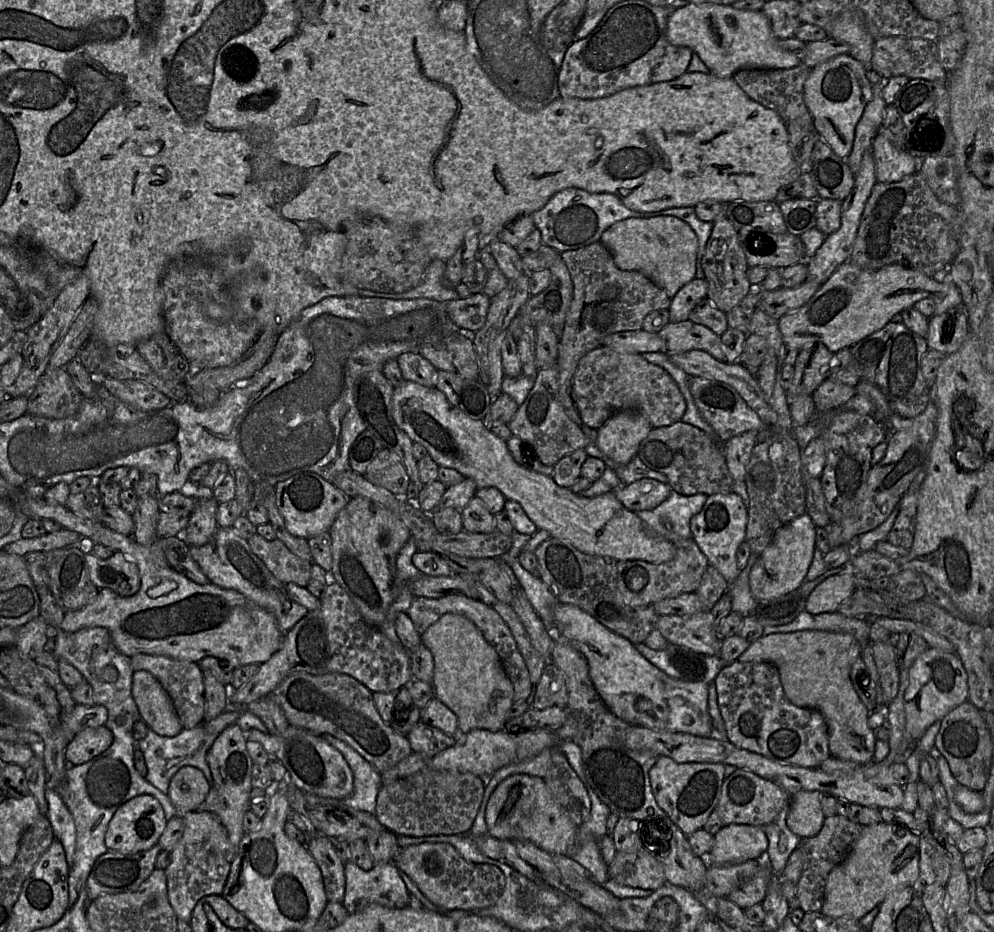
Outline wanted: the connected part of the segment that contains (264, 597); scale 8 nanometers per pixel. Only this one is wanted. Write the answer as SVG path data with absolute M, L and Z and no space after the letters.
M219 527L205 545L190 546L190 554L211 583L224 589L235 590L271 612L284 634L308 613L306 607L290 597L285 584L270 572L264 562L253 553L247 540L232 527Z

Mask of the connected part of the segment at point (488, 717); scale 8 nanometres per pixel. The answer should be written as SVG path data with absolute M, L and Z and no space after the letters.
M447 613L426 629L421 635L421 643L430 650L434 658L434 675L431 683L434 697L456 715L458 734L465 735L473 729L502 731L508 721L507 713L514 703L514 688L495 648L484 638L481 630L467 617Z

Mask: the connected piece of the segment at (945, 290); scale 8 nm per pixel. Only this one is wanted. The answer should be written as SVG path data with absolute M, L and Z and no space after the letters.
M848 260L835 270L804 305L782 316L778 326L784 344L798 351L818 341L832 353L837 353L882 329L895 314L913 307L923 298L935 301L934 314L947 313L962 304L962 294L951 280L938 281L900 264L890 264L871 271Z

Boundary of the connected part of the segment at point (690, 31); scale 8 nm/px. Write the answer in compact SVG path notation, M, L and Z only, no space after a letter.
M687 3L673 10L666 38L674 46L690 48L717 77L732 78L742 69L789 69L801 64L795 54L778 46L770 21L761 11L739 10L731 5Z

